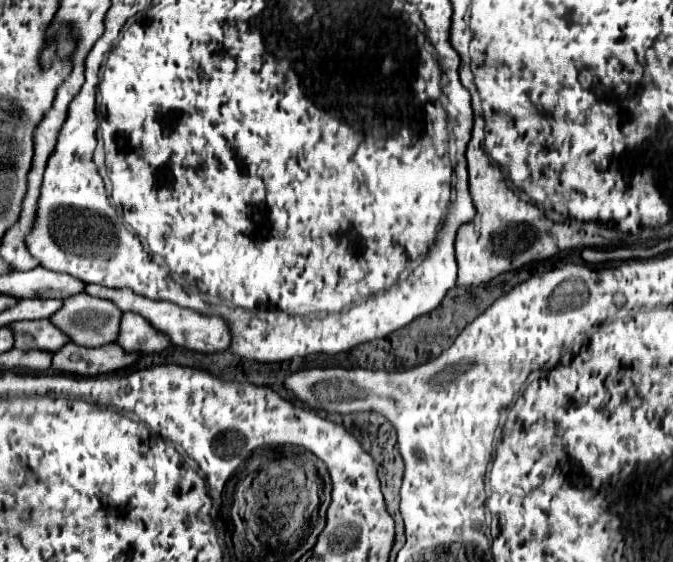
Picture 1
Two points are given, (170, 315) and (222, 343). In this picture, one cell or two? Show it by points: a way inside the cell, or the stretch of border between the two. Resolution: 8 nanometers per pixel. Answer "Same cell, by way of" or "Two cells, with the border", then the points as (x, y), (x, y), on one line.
Same cell, by way of (198, 326), (213, 332), (217, 345)

